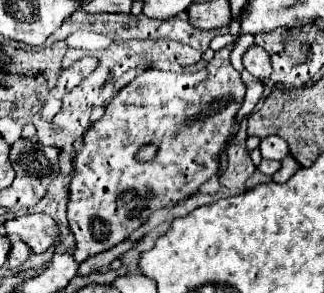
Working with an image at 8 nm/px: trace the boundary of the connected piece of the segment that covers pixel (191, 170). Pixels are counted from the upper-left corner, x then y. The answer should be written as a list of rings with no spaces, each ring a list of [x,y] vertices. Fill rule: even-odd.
[[[231,45],[215,51],[215,57],[207,65],[207,77],[201,73],[165,73],[157,69],[147,69],[143,75],[135,77],[125,85],[119,95],[107,105],[105,115],[93,123],[91,131],[85,133],[85,147],[77,155],[75,175],[69,185],[67,221],[75,235],[75,261],[81,263],[93,253],[107,251],[117,243],[125,241],[137,227],[141,227],[149,215],[161,207],[171,207],[193,193],[219,171],[217,155],[225,147],[227,139],[233,135],[233,121],[243,105],[245,85],[239,71],[233,69],[229,61]],[[143,145],[155,145],[157,155],[151,161],[139,161],[135,155]]]

